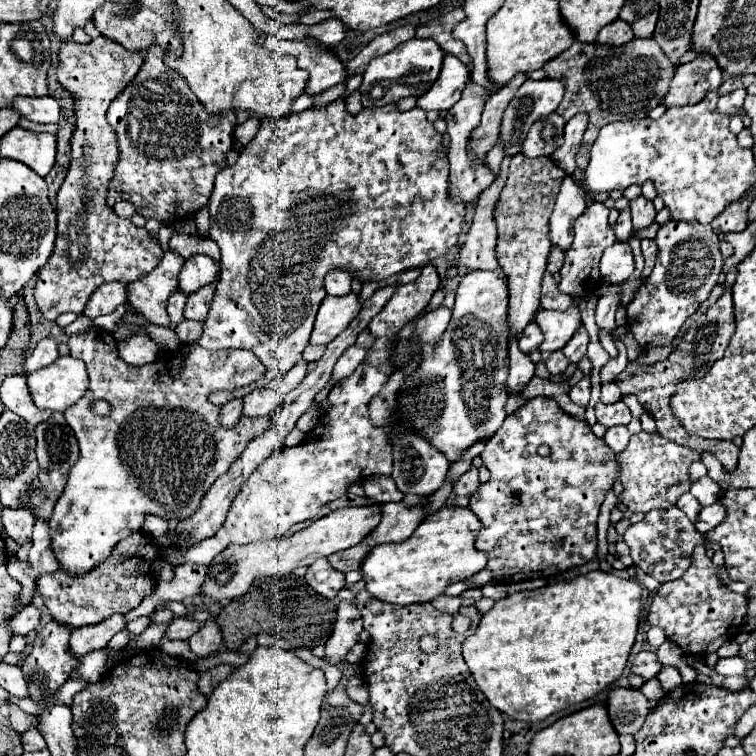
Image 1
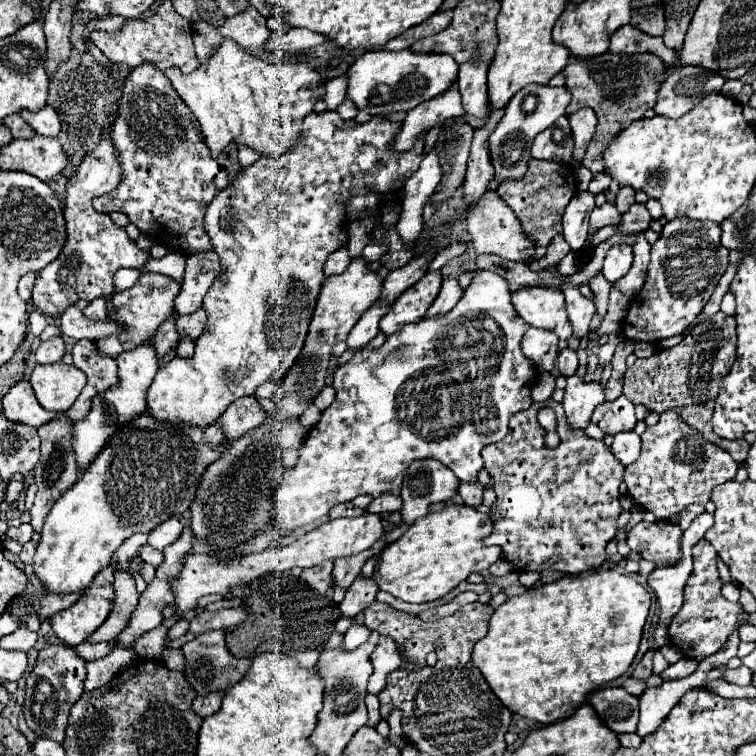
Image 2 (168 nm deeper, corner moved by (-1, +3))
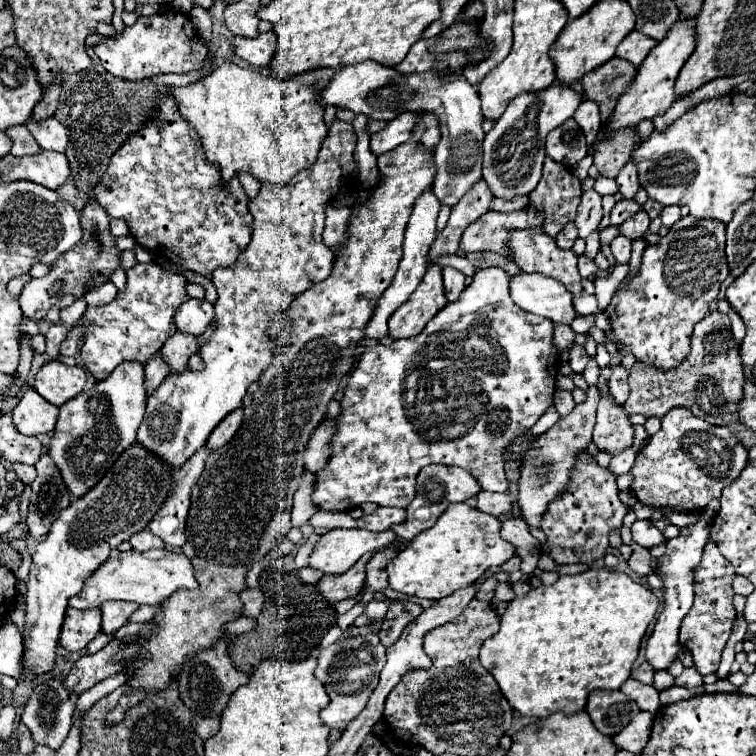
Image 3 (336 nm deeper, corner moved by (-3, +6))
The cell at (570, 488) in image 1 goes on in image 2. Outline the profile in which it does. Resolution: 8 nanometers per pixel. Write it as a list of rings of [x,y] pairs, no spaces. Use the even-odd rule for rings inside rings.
[[[545,401],[545,403],[533,403],[525,413],[517,413],[517,417],[513,417],[513,421],[509,423],[509,433],[505,435],[505,439],[493,443],[493,445],[487,445],[483,449],[483,461],[485,461],[485,469],[489,471],[489,475],[495,479],[495,493],[497,493],[497,503],[495,503],[495,511],[491,511],[491,519],[493,519],[493,533],[485,539],[487,545],[499,545],[503,549],[503,559],[511,561],[513,565],[517,565],[519,571],[543,571],[543,569],[557,569],[557,571],[563,571],[563,573],[571,573],[571,575],[579,575],[579,573],[585,573],[589,569],[599,569],[603,565],[603,561],[607,559],[605,555],[605,547],[607,543],[615,537],[617,533],[617,517],[621,515],[621,505],[619,505],[619,485],[623,481],[623,465],[613,457],[613,453],[603,445],[603,441],[595,441],[591,437],[585,435],[585,431],[575,431],[575,429],[569,429],[569,423],[563,415],[563,407],[555,401]],[[541,407],[551,407],[555,413],[557,413],[557,433],[561,437],[561,443],[559,447],[555,449],[547,449],[543,439],[545,439],[545,429],[539,425],[537,421],[537,413]]]

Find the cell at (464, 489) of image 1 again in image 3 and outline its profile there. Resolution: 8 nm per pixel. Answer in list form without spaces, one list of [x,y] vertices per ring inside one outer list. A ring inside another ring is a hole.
[[[481,490],[479,496],[475,496],[477,500],[477,508],[481,512],[487,512],[487,514],[493,514],[493,516],[499,516],[499,514],[509,514],[511,510],[511,504],[515,502],[513,496],[509,494],[491,494],[491,492],[485,492]]]

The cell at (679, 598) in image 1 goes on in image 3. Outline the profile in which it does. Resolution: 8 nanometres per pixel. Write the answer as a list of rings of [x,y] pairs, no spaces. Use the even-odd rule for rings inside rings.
[[[707,542],[703,550],[703,558],[695,570],[695,602],[689,610],[689,614],[683,618],[679,642],[685,646],[695,662],[695,668],[705,676],[711,672],[717,672],[721,652],[727,644],[727,638],[733,628],[735,620],[735,608],[733,608],[733,588],[731,582],[735,578],[735,570],[731,562],[727,562],[725,556],[717,550],[715,542]]]

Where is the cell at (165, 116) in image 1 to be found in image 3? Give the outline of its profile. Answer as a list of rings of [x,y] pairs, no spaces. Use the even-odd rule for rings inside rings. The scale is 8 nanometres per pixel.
[[[159,94],[159,114],[149,118],[119,150],[111,156],[105,176],[95,188],[97,202],[107,210],[111,218],[123,218],[129,224],[131,236],[155,256],[199,272],[211,278],[217,266],[233,266],[241,250],[247,248],[253,230],[253,216],[247,210],[247,196],[237,178],[223,182],[219,168],[207,162],[203,144],[195,128],[181,116],[179,104],[173,94]]]

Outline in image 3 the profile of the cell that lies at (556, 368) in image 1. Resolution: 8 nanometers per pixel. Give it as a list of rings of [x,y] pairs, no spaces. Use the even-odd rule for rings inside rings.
[[[573,344],[569,350],[569,366],[573,372],[583,372],[587,366],[587,352],[583,346]]]

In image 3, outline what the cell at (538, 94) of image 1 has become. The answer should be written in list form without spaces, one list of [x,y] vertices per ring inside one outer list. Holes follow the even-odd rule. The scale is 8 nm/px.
[[[553,84],[539,92],[523,92],[509,102],[505,114],[495,122],[495,126],[491,128],[491,132],[485,134],[485,140],[483,140],[483,180],[489,184],[489,190],[493,192],[493,196],[511,200],[513,196],[529,194],[531,190],[535,190],[541,178],[541,168],[545,160],[545,136],[551,130],[555,130],[559,124],[563,124],[567,118],[571,118],[577,106],[581,104],[581,100],[583,98],[579,92],[561,84]]]

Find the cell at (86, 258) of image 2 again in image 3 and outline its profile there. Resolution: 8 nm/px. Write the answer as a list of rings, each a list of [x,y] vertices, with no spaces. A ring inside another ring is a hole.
[[[89,194],[89,202],[87,206],[81,210],[81,228],[83,228],[83,238],[79,240],[79,244],[71,250],[67,250],[67,254],[63,254],[53,268],[49,270],[47,276],[43,278],[31,278],[31,282],[25,284],[19,304],[25,316],[29,316],[31,320],[39,322],[47,316],[49,308],[57,306],[57,302],[65,296],[71,294],[75,298],[83,298],[89,290],[105,284],[111,274],[115,272],[115,268],[119,266],[119,258],[121,258],[121,250],[115,246],[115,236],[109,230],[109,214],[95,202],[95,194]]]

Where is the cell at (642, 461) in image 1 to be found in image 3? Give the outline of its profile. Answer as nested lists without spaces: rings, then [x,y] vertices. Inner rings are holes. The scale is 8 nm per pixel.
[[[675,408],[661,418],[661,430],[655,436],[651,436],[637,454],[635,466],[631,470],[633,476],[631,490],[641,504],[653,508],[679,508],[685,512],[699,512],[707,506],[709,500],[721,496],[721,490],[739,476],[745,464],[747,450],[741,446],[741,442],[733,436],[731,430],[707,424],[705,420],[691,414],[691,410],[687,408]]]

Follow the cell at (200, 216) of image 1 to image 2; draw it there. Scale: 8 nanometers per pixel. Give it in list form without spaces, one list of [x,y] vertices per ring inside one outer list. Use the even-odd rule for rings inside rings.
[[[214,251],[195,253],[186,259],[185,281],[175,299],[175,313],[189,315],[203,305],[203,297],[220,272],[219,257]]]

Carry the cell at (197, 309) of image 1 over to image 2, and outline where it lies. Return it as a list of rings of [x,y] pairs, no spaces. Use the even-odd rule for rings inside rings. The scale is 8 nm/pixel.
[[[199,309],[199,313],[191,313],[191,317],[177,317],[175,325],[177,325],[179,337],[189,337],[197,341],[205,329],[205,311]]]

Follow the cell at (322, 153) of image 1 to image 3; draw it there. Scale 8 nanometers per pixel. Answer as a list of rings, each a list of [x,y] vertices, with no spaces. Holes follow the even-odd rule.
[[[335,118],[315,164],[307,170],[299,170],[287,186],[263,182],[259,194],[249,200],[253,238],[243,254],[239,254],[235,266],[219,268],[213,274],[217,288],[215,328],[209,342],[199,350],[205,368],[169,374],[149,396],[147,412],[137,432],[137,442],[167,464],[175,468],[183,466],[183,462],[207,442],[211,430],[229,412],[241,406],[249,384],[259,380],[275,354],[279,354],[279,346],[267,332],[273,318],[285,314],[301,292],[331,274],[335,258],[321,238],[325,208],[337,192],[357,186],[357,164],[353,160],[355,142],[353,126]]]

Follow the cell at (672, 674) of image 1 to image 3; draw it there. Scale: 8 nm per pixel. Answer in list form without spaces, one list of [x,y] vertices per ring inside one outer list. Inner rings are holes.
[[[695,666],[683,668],[683,672],[675,678],[675,684],[677,684],[677,686],[685,686],[685,688],[693,688],[693,686],[703,684],[703,676],[695,670]]]

